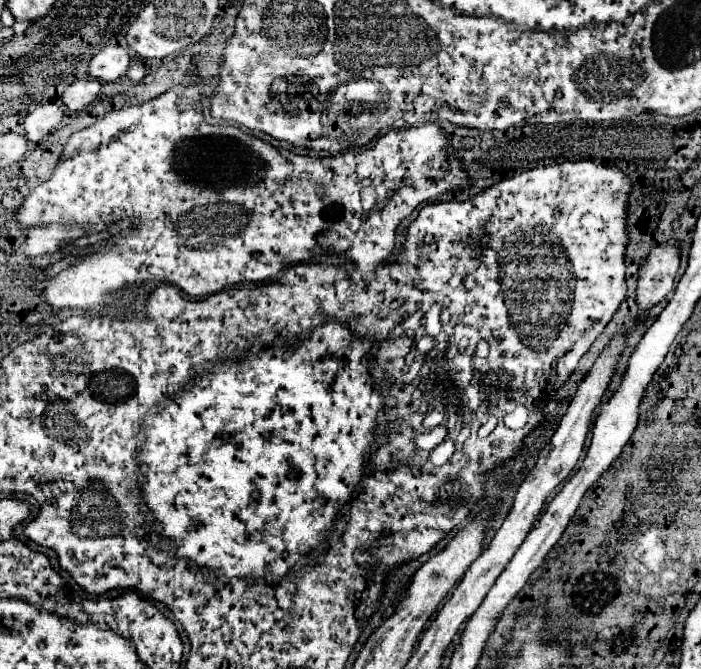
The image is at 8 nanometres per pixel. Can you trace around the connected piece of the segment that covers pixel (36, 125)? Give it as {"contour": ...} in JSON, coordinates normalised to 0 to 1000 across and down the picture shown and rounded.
{"contour":[[[80,152],[54,158],[51,164],[46,164],[37,179],[34,179],[34,194],[37,194],[37,206],[43,212],[54,212],[63,206],[63,200],[68,200],[71,194],[77,194],[91,176],[91,161],[83,158]]]}

